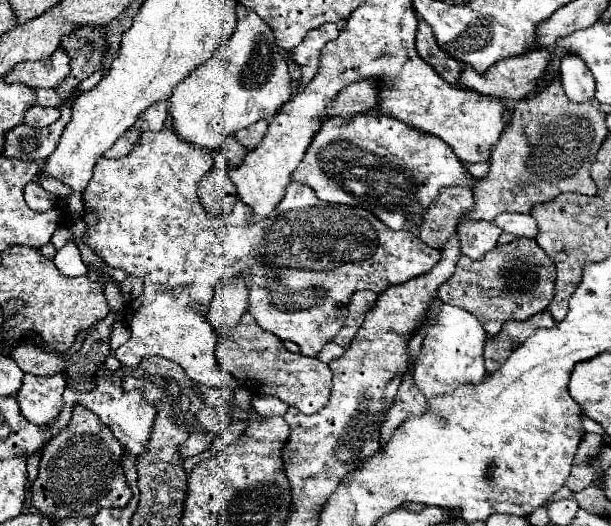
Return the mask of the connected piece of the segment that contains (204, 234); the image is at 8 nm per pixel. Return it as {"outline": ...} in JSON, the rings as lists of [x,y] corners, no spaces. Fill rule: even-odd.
{"outline":[[[163,128],[159,132],[143,132],[135,144],[135,150],[129,154],[129,156],[123,156],[123,158],[117,158],[117,160],[111,160],[111,158],[101,158],[97,164],[95,164],[95,170],[93,170],[93,178],[91,182],[87,184],[87,188],[83,190],[83,206],[85,206],[85,214],[83,214],[83,220],[87,224],[87,238],[85,242],[111,266],[111,268],[123,268],[127,274],[131,276],[137,276],[143,280],[143,294],[139,298],[133,298],[123,310],[123,319],[129,328],[131,328],[131,338],[127,344],[119,346],[115,350],[115,358],[129,366],[129,368],[139,368],[141,360],[145,358],[151,358],[151,356],[161,356],[161,358],[167,358],[167,360],[173,360],[177,362],[185,372],[187,376],[191,378],[193,370],[191,370],[191,358],[205,358],[205,354],[213,354],[215,352],[215,336],[213,336],[213,328],[211,324],[207,322],[207,318],[203,316],[201,310],[193,308],[193,304],[211,304],[213,300],[213,290],[215,286],[219,284],[221,278],[229,276],[229,278],[245,278],[245,282],[250,286],[249,300],[248,300],[248,312],[257,320],[257,324],[267,330],[267,332],[273,332],[277,338],[281,340],[291,340],[295,344],[299,344],[301,352],[307,354],[307,356],[317,356],[319,350],[331,342],[335,338],[335,334],[343,328],[343,322],[347,318],[347,304],[353,296],[353,292],[357,290],[373,290],[373,292],[379,292],[383,294],[389,286],[395,286],[395,284],[401,284],[401,282],[407,282],[415,276],[421,276],[421,274],[427,274],[437,262],[439,262],[439,250],[427,246],[425,242],[421,242],[415,234],[411,234],[409,230],[391,230],[391,228],[385,228],[383,222],[379,222],[373,214],[367,214],[365,210],[359,210],[359,208],[349,208],[349,206],[339,206],[339,204],[329,204],[329,202],[323,202],[315,196],[315,192],[305,186],[305,184],[299,184],[299,182],[291,182],[287,186],[287,192],[285,192],[285,198],[275,206],[275,210],[269,214],[269,218],[261,220],[261,222],[249,222],[249,218],[253,216],[253,208],[243,204],[241,200],[237,200],[235,208],[229,216],[223,216],[223,218],[209,218],[203,204],[199,200],[197,195],[197,186],[195,181],[200,181],[208,170],[212,168],[213,157],[205,150],[199,148],[193,148],[193,146],[187,146],[183,140],[179,140],[171,130]]]}

